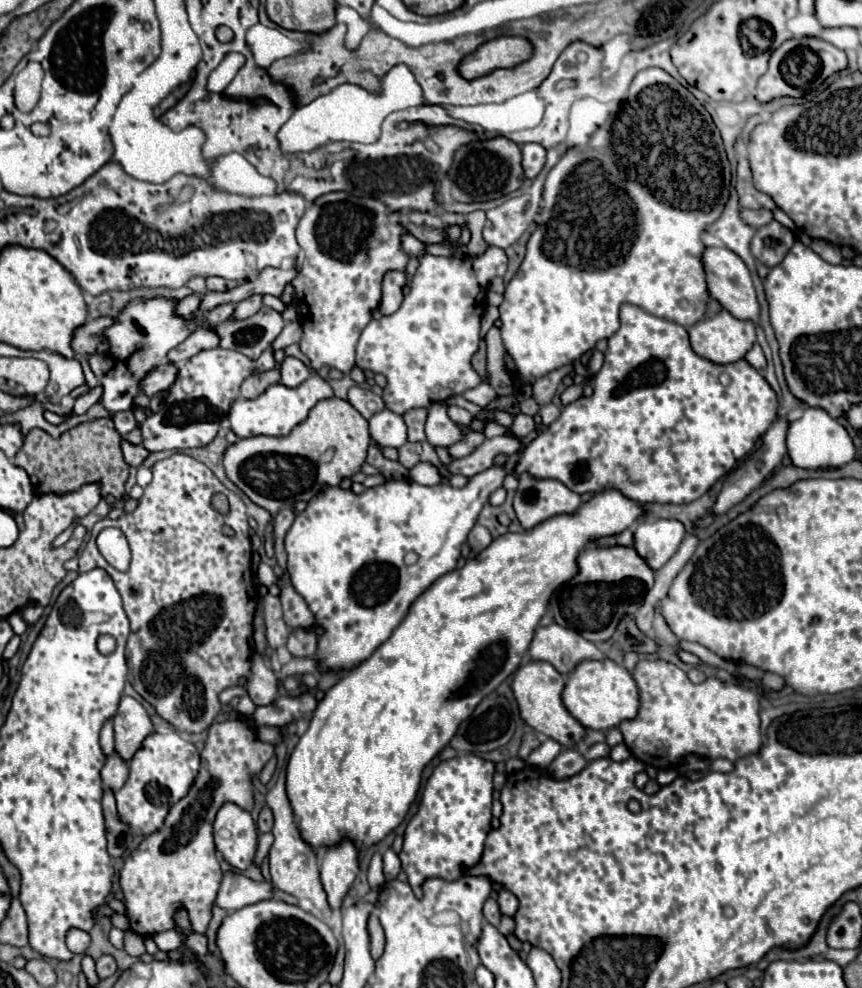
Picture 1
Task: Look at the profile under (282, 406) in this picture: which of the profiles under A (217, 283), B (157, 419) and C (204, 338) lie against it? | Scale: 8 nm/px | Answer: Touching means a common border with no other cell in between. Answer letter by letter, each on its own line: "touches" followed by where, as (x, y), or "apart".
A: apart
B: touches (230, 406)
C: apart

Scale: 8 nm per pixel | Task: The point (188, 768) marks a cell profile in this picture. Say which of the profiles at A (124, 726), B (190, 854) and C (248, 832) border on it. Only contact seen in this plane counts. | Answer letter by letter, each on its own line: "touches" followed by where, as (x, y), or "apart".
A: touches (141, 746)
B: touches (179, 799)
C: apart

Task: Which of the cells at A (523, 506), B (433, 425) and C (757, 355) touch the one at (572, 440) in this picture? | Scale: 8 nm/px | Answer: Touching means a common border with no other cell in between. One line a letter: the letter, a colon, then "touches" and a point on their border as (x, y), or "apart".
A: touches (550, 478)
B: apart
C: touches (752, 366)

